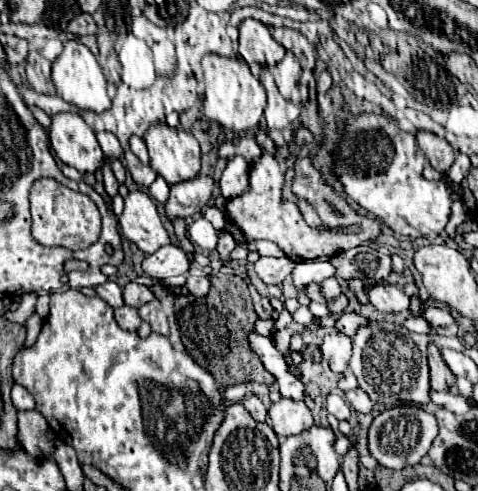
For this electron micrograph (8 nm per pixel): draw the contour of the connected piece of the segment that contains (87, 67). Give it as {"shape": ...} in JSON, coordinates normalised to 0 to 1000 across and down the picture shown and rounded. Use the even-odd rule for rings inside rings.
{"shape":[[[140,84],[128,112],[111,124],[111,169],[119,181],[119,193],[128,193],[140,210],[157,214],[161,222],[211,230],[232,218],[232,202],[224,198],[224,165],[215,157],[215,145],[199,120],[199,112],[178,96],[169,84]]]}

